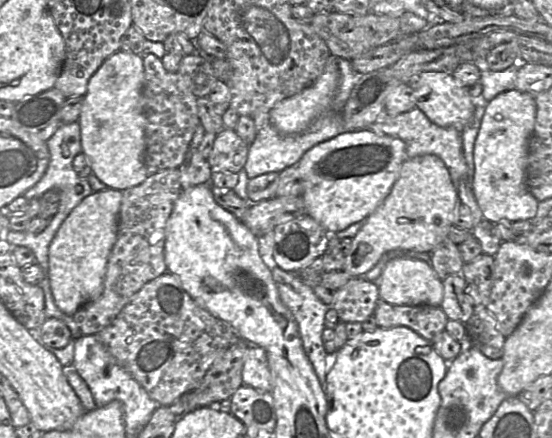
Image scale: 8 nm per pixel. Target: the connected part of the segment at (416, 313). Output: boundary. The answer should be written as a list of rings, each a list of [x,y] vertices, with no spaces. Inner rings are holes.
[[[380,298],[373,313],[379,328],[405,326],[429,342],[444,331],[449,320],[440,307],[392,305]]]

